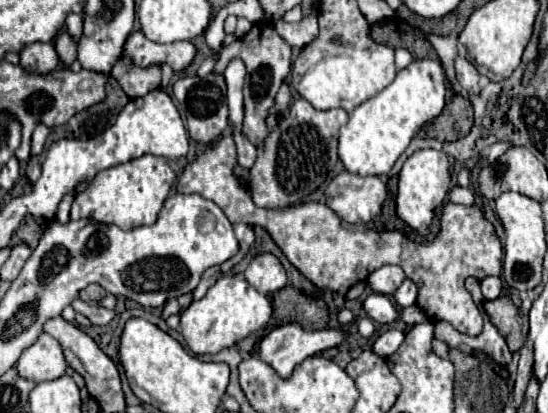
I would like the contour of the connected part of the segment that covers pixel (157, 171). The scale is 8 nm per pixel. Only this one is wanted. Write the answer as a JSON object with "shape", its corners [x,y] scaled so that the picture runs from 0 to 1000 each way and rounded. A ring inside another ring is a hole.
{"shape":[[[257,378],[239,392],[184,412],[155,465],[148,465],[130,499],[130,533],[170,528],[192,542],[214,542],[221,557],[239,557],[265,542],[283,542],[290,508],[327,426],[327,397],[297,378]]]}

